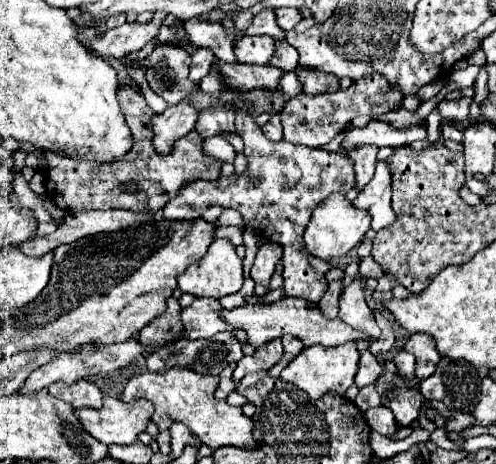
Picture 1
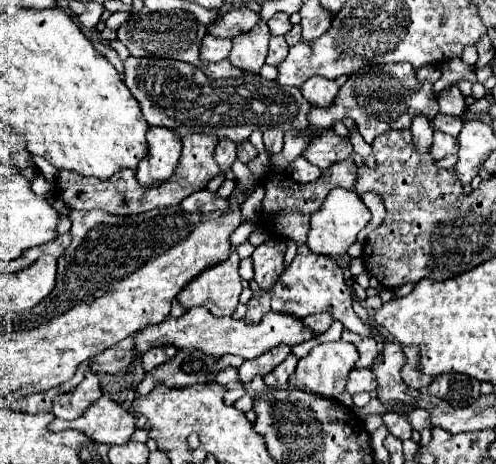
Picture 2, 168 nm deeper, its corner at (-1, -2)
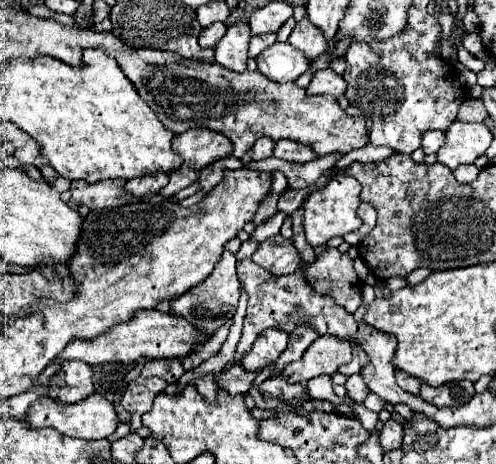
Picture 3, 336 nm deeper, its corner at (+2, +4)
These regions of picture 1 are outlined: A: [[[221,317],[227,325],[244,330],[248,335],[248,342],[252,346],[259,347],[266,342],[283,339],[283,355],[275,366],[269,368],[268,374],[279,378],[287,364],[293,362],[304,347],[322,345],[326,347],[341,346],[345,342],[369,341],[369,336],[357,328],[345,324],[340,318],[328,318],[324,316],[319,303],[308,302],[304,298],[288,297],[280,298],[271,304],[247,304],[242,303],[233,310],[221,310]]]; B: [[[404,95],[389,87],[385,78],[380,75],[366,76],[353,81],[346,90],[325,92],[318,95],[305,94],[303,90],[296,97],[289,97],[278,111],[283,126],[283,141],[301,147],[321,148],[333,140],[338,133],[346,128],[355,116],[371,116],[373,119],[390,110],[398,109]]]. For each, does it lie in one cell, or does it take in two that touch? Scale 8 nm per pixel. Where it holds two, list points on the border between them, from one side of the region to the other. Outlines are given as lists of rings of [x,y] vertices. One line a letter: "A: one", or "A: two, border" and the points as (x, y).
A: two, border (281, 337), (286, 333), (294, 335), (305, 346)
B: one

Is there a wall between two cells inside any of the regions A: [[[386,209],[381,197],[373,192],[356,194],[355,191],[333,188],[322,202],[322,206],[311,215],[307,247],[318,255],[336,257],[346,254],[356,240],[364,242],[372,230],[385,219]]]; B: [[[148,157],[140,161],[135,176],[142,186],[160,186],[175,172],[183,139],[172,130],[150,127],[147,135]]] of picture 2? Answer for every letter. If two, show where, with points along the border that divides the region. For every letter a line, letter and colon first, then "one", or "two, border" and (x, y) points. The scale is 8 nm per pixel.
A: two, border (361, 195), (363, 205), (371, 217), (356, 235), (356, 239)
B: one

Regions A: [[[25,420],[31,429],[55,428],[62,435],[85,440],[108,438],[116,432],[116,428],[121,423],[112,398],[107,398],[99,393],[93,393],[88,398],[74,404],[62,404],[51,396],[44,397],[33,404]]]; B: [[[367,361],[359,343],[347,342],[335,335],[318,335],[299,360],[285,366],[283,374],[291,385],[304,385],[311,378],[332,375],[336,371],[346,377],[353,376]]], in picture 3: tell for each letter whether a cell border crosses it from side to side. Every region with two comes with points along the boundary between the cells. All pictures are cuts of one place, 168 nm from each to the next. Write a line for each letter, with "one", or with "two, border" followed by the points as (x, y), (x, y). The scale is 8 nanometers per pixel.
A: one
B: two, border (351, 342), (351, 359), (338, 370)

